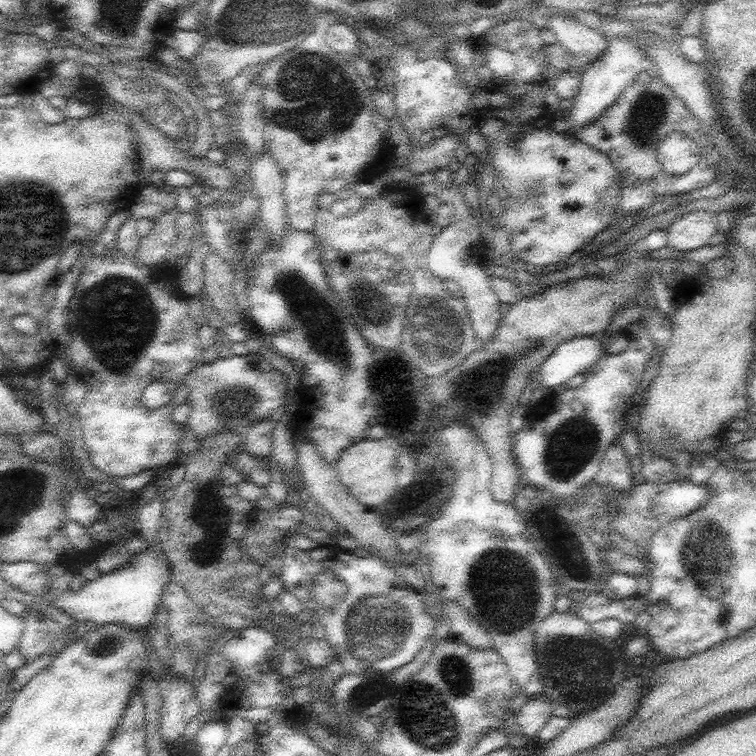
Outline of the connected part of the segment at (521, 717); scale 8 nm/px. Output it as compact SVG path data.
M544 697L529 698L522 709L514 714L515 722L528 738L536 739L552 717L552 702Z

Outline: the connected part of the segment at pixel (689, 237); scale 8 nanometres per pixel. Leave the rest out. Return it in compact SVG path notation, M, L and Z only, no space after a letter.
M695 211L684 214L668 226L668 247L688 253L706 247L718 230L718 212Z

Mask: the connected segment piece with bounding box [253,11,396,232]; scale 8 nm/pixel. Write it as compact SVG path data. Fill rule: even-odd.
M333 11L318 14L312 34L293 49L274 57L253 78L264 84L260 99L266 120L264 143L284 176L287 219L291 230L313 231L318 212L317 198L325 193L325 186L332 179L344 179L348 183L372 181L380 178L394 164L396 147L392 143L388 119L375 107L352 58L336 52L326 42L328 27L336 22L340 22L340 16L335 16Z

